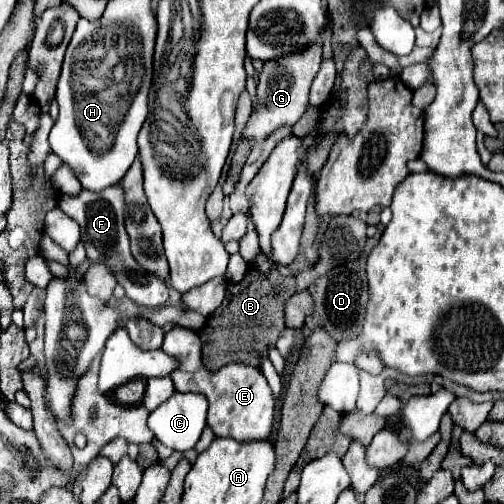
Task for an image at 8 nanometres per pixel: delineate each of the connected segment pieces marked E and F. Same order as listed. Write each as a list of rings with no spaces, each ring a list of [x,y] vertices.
[[[175,326],[173,330],[165,334],[165,342],[161,348],[179,360],[179,368],[173,370],[171,374],[175,390],[197,392],[209,400],[207,426],[215,432],[217,438],[231,436],[233,440],[239,440],[239,442],[253,442],[253,440],[265,440],[271,434],[275,398],[261,370],[247,364],[229,364],[223,370],[209,374],[209,370],[205,370],[205,366],[201,364],[201,350],[199,350],[197,334],[179,326]]]
[[[109,186],[101,192],[91,192],[91,190],[81,190],[77,196],[69,196],[63,194],[59,198],[59,208],[71,216],[79,228],[81,228],[81,242],[85,244],[87,250],[87,258],[97,264],[101,260],[105,260],[105,264],[109,264],[109,268],[113,268],[113,274],[117,276],[117,282],[123,284],[125,294],[135,300],[139,306],[145,308],[161,308],[167,298],[169,298],[169,288],[167,282],[161,280],[159,276],[145,272],[131,256],[129,252],[129,236],[123,224],[123,190],[121,186]]]

